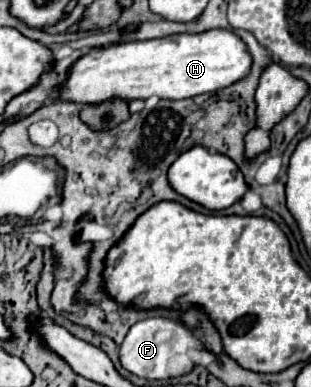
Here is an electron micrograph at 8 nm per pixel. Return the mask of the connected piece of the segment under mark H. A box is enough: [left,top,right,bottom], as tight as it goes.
[61,28,253,104]

